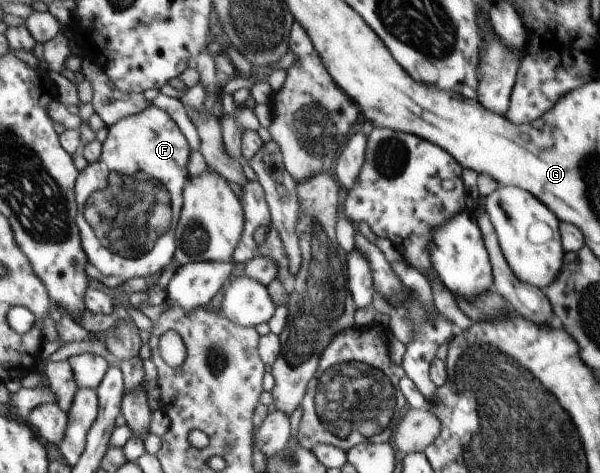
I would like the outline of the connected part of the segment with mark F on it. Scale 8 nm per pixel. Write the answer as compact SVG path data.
M150 105L146 111L109 126L102 159L80 172L76 193L80 205L79 225L84 249L91 263L106 277L132 279L162 273L180 253L178 225L185 204L184 189L191 180L188 165L192 144L168 111Z

